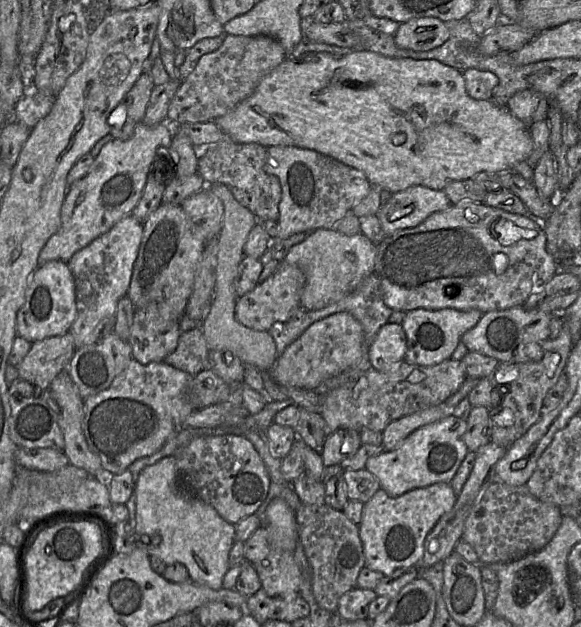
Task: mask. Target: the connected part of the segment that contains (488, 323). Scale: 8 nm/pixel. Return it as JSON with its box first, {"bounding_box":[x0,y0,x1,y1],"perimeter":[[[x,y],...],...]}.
{"bounding_box":[461,305,559,364],"perimeter":[[[524,305],[514,306],[512,308],[505,309],[505,310],[489,311],[482,315],[479,322],[472,329],[468,330],[462,335],[461,343],[463,343],[466,346],[468,351],[478,352],[484,356],[491,357],[497,360],[499,364],[500,363],[515,363],[513,359],[516,357],[516,354],[520,354],[520,353],[522,353],[526,357],[529,357],[532,360],[538,360],[540,359],[540,352],[541,352],[541,348],[539,345],[541,345],[542,342],[549,339],[549,324],[554,314],[559,314],[559,313],[547,313],[538,309],[528,309]]]}

